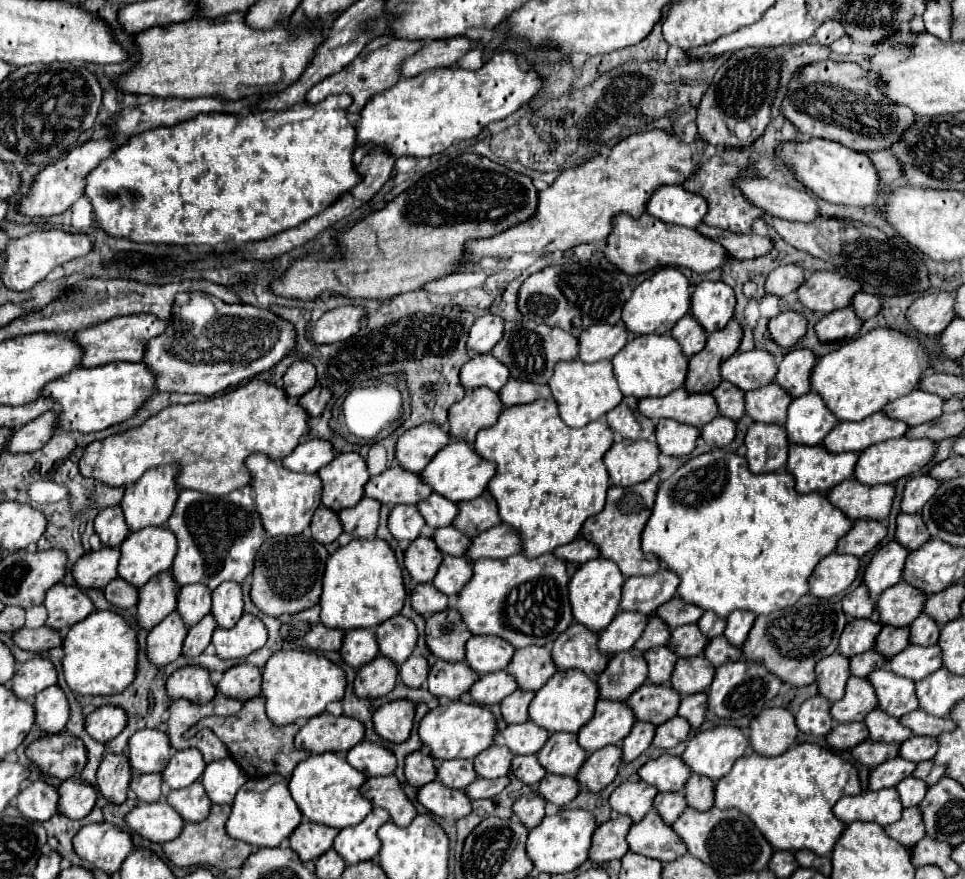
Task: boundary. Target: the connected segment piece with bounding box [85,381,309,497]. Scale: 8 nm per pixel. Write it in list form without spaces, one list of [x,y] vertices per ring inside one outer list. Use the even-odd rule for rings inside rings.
[[[249,381],[241,387],[231,389],[225,395],[217,395],[207,401],[197,401],[187,405],[169,405],[135,429],[129,429],[119,435],[111,435],[103,441],[89,443],[89,447],[85,449],[85,455],[99,455],[91,469],[91,477],[101,481],[107,487],[127,487],[127,485],[133,485],[145,471],[153,467],[177,465],[179,489],[195,489],[201,493],[221,497],[249,483],[251,477],[249,477],[249,471],[245,469],[245,459],[251,453],[265,453],[273,461],[281,461],[285,455],[289,455],[297,447],[299,437],[307,433],[307,419],[309,419],[307,413],[297,403],[289,403],[285,393],[277,389],[275,385],[265,381]]]

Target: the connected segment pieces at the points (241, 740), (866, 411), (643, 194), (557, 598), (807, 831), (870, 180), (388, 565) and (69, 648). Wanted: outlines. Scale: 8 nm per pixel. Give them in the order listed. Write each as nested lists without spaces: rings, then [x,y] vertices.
[[[253,697],[253,699],[245,701],[243,709],[237,715],[231,715],[231,717],[208,717],[200,720],[188,730],[185,736],[189,738],[204,727],[209,727],[227,745],[227,749],[231,751],[231,757],[243,767],[247,777],[265,777],[265,775],[277,773],[277,775],[283,775],[283,777],[289,779],[295,765],[309,757],[307,751],[297,749],[293,745],[293,739],[295,739],[295,735],[299,731],[299,725],[295,725],[295,723],[285,725],[285,727],[273,725],[269,721],[269,717],[265,715],[263,697]]]
[[[879,327],[817,359],[811,373],[811,391],[821,395],[839,421],[861,421],[917,389],[925,369],[927,355],[915,337]]]
[[[663,129],[635,133],[619,141],[609,155],[597,155],[581,167],[563,171],[553,185],[539,191],[539,205],[533,219],[519,223],[495,237],[469,241],[469,261],[477,263],[483,257],[507,259],[513,253],[547,253],[567,251],[581,243],[607,239],[613,229],[613,217],[617,213],[629,213],[641,217],[647,209],[649,197],[661,185],[681,185],[693,175],[693,169],[701,165],[693,155],[701,155],[707,149],[707,141],[695,139],[693,143],[677,141],[673,133]]]
[[[521,553],[511,555],[503,561],[499,559],[479,559],[473,563],[473,577],[469,583],[457,593],[457,601],[453,609],[461,613],[463,623],[473,635],[495,635],[503,637],[515,649],[529,645],[551,645],[557,635],[561,635],[573,621],[569,599],[567,599],[567,565],[559,561],[555,555],[541,555],[537,559],[527,559]]]
[[[799,743],[777,757],[763,757],[757,753],[747,753],[739,757],[731,773],[715,783],[713,805],[717,809],[739,809],[741,813],[745,813],[753,821],[753,825],[757,825],[757,829],[763,833],[769,845],[773,845],[773,849],[777,851],[809,849],[823,857],[833,851],[835,841],[845,829],[845,825],[839,819],[835,819],[831,811],[833,805],[845,795],[859,795],[859,793],[861,793],[861,785],[859,785],[855,765],[843,761],[839,755],[815,743]]]
[[[809,139],[801,143],[783,143],[777,149],[777,157],[793,169],[797,181],[801,181],[817,197],[829,203],[847,207],[869,207],[875,205],[875,199],[881,191],[881,181],[877,181],[877,173],[869,157],[865,157],[865,153],[861,151],[847,149],[835,141]]]
[[[353,539],[327,559],[323,575],[321,623],[329,629],[373,629],[397,615],[405,601],[401,567],[393,549],[383,539]]]
[[[93,611],[83,621],[69,627],[63,637],[63,675],[71,691],[77,695],[115,695],[135,679],[137,671],[137,639],[125,619],[113,611]]]

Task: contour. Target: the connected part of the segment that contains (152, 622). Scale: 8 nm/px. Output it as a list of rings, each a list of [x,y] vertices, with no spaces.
[[[169,571],[159,573],[139,589],[139,601],[135,607],[135,619],[139,627],[151,629],[163,621],[177,605],[177,585]]]

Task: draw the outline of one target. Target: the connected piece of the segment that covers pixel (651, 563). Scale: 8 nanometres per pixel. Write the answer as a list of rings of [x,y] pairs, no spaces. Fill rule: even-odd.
[[[651,477],[645,483],[633,485],[633,487],[609,487],[607,491],[607,503],[605,509],[589,521],[585,521],[581,537],[589,543],[593,543],[601,557],[611,559],[617,563],[621,569],[623,577],[635,577],[635,575],[653,575],[659,567],[659,561],[653,555],[645,555],[641,551],[641,531],[645,521],[651,515],[651,507],[655,501],[655,491],[657,491],[657,477]]]

